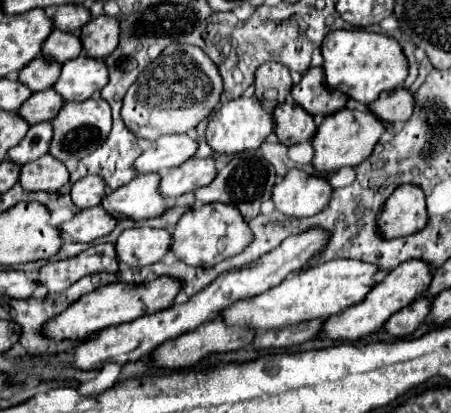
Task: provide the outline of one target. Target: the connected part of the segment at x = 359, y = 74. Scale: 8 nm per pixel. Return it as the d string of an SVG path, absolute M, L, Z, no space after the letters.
M360 29L352 31L332 31L322 41L322 57L324 57L324 75L326 83L332 89L338 89L346 93L350 99L356 99L358 103L372 103L380 97L382 91L396 89L404 83L408 75L408 63L402 53L402 47L396 39L368 33Z

